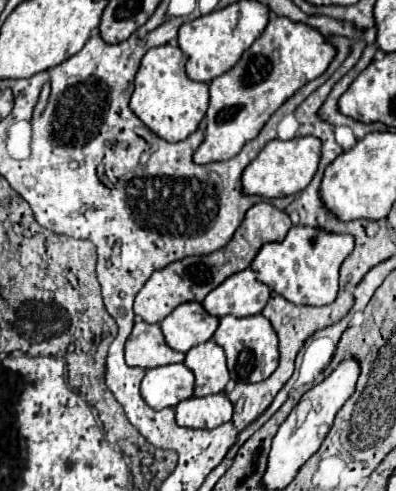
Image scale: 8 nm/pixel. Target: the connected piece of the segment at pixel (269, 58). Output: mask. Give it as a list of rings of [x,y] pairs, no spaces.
[[[273,16],[263,34],[251,44],[249,50],[245,50],[241,60],[209,84],[211,100],[207,110],[205,140],[193,154],[193,160],[197,164],[207,164],[237,156],[239,150],[261,132],[271,114],[287,98],[327,70],[335,54],[335,46],[319,30],[303,22],[293,22],[285,16]]]

